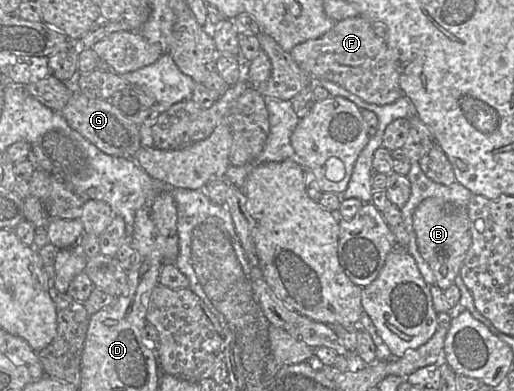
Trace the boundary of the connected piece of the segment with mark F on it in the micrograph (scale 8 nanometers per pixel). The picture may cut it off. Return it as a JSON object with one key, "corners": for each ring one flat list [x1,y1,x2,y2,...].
{"corners":[[363,16,335,23,321,37,296,45,290,54,312,80,328,80,336,83,365,102,387,105,404,95,385,40]]}

